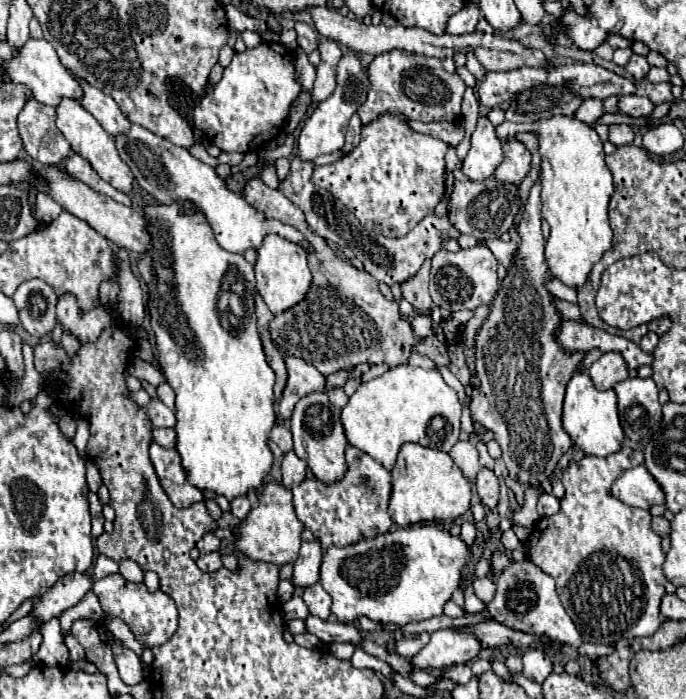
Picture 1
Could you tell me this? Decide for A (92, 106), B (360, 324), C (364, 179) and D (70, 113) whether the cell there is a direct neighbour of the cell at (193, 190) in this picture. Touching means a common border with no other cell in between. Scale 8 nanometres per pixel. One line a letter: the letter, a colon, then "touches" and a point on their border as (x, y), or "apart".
A: touches (123, 132)
B: touches (277, 220)
C: apart
D: touches (122, 159)

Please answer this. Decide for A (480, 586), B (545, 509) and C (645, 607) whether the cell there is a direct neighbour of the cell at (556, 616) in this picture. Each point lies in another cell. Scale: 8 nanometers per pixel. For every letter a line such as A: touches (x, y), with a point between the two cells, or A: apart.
A: touches (494, 593)
B: apart
C: touches (558, 596)

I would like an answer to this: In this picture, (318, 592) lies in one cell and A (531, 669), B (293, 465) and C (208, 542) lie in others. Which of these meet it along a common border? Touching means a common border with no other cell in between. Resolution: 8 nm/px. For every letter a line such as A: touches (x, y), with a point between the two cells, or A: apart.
A: apart
B: apart
C: apart

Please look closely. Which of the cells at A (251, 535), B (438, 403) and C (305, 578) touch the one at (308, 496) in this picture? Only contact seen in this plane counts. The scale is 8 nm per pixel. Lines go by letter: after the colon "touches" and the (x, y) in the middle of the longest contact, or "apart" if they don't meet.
A: touches (295, 510)
B: touches (371, 456)
C: touches (319, 543)

